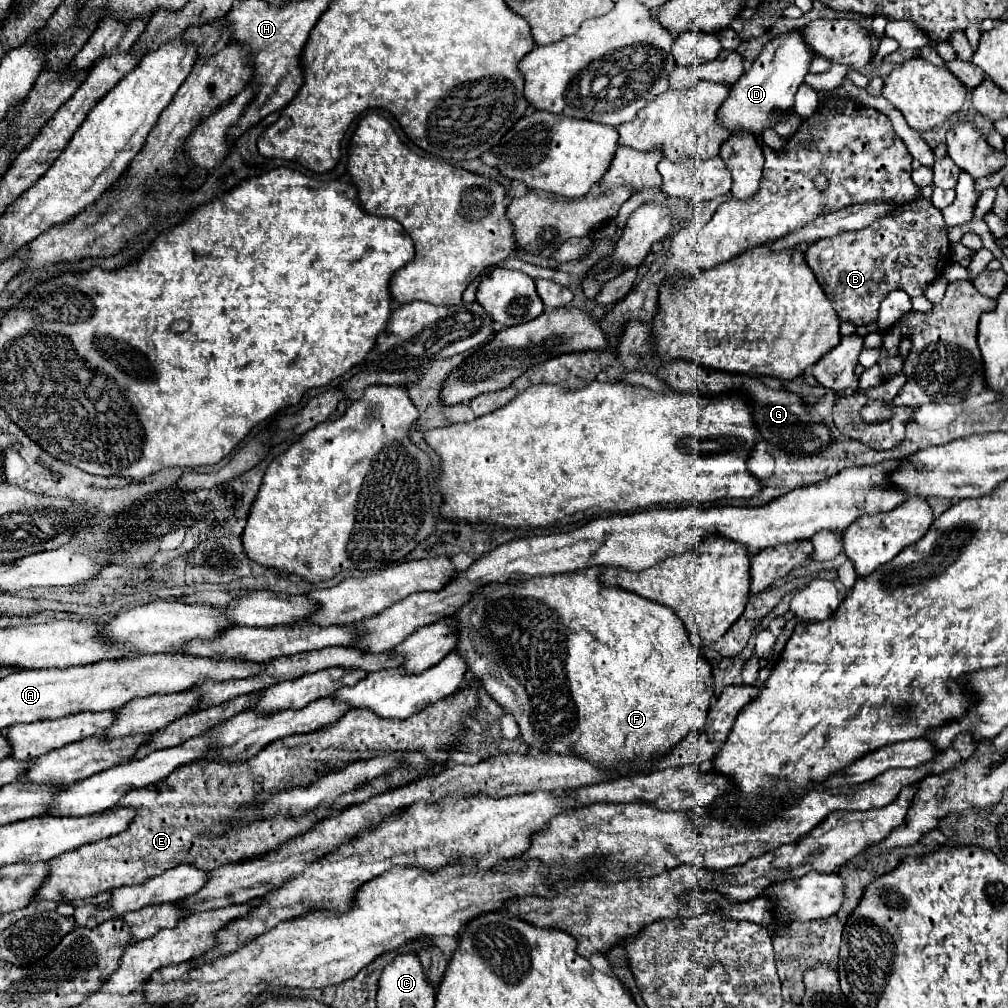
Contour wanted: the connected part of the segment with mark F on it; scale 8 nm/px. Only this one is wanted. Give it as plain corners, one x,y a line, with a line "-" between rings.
591,566
579,572
567,572
557,576
537,576
525,582
491,582
485,586
475,588
469,602
457,610
457,614
447,616
449,624
455,628
457,646
455,652
465,660
467,672
471,672
479,684
487,690
487,694
503,706
505,712
513,714
523,740
531,748
541,748
543,752
567,752
577,754
581,758
589,758
593,764
603,764
605,768
619,768
623,770
625,764
633,758
641,760
641,770
649,770
649,758
665,754
669,746
675,746
685,734
699,730
705,724
705,714
711,702
713,690
713,674
709,660
689,642
689,634
683,628
681,618
667,606
657,604
653,600
641,598
629,590
621,590
619,586
605,586
601,582
601,566

